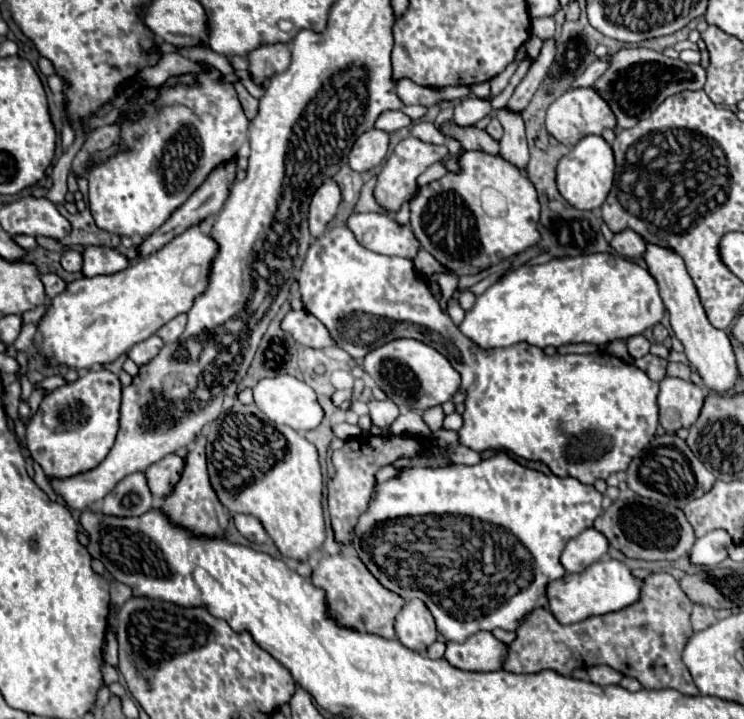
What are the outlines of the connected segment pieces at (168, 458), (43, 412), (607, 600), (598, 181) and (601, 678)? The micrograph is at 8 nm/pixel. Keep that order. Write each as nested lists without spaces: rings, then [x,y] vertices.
[[[171,453],[171,455],[165,455],[163,459],[155,461],[145,471],[149,489],[155,499],[167,499],[167,495],[171,495],[171,491],[175,489],[175,485],[181,479],[183,467],[185,467],[185,459],[179,457],[177,453]]]
[[[107,369],[85,371],[75,383],[63,385],[45,395],[39,411],[27,427],[31,457],[43,467],[45,475],[71,477],[97,467],[115,443],[119,427],[121,381]]]
[[[601,559],[587,567],[583,573],[567,573],[563,579],[549,583],[549,609],[559,619],[559,623],[577,623],[587,617],[621,611],[623,607],[637,603],[641,587],[643,579],[635,577],[623,561]]]
[[[601,135],[583,137],[569,155],[565,155],[557,165],[557,187],[559,193],[575,209],[597,209],[607,199],[607,193],[615,177],[615,157],[611,145]]]
[[[595,665],[595,667],[589,667],[587,669],[589,673],[589,679],[597,685],[619,685],[619,681],[623,679],[623,675],[607,665]]]

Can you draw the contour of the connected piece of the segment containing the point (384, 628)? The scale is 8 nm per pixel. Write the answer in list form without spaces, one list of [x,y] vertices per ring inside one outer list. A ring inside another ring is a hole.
[[[335,555],[335,557],[321,559],[319,565],[313,569],[311,581],[315,587],[327,589],[327,601],[329,601],[331,615],[341,625],[357,627],[359,631],[375,633],[385,639],[395,639],[393,621],[395,621],[395,615],[401,611],[405,599],[385,589],[355,555],[353,557]]]

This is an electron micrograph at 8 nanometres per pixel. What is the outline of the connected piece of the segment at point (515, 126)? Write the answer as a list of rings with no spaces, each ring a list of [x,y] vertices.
[[[501,109],[497,113],[497,119],[501,121],[505,133],[499,141],[501,147],[501,157],[507,159],[511,165],[517,169],[525,171],[529,163],[529,149],[527,149],[527,139],[525,139],[525,125],[519,113],[513,113],[509,109]]]

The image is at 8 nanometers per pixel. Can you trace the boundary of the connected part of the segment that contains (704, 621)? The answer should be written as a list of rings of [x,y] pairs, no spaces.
[[[693,605],[691,623],[693,623],[693,631],[703,631],[703,629],[707,629],[713,623],[713,617],[711,617],[709,609],[705,609],[701,605]]]

